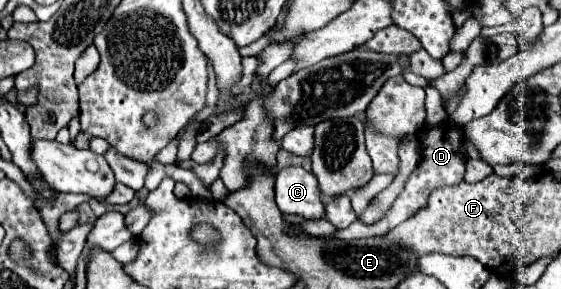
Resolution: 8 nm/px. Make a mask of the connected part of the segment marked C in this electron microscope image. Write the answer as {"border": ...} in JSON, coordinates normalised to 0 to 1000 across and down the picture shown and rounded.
{"border":[[[510,574],[492,602],[492,706],[506,740],[535,740],[549,761],[578,747],[567,623],[538,574]]]}

